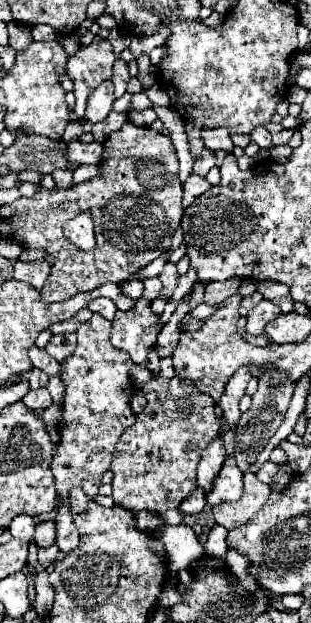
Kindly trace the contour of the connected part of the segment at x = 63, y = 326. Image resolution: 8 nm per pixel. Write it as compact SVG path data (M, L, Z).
M76 315L71 316L69 320L65 320L65 322L57 322L57 324L53 324L49 330L53 332L53 334L61 334L61 332L75 332L77 328L79 328L79 324L81 324L80 316L77 318Z

